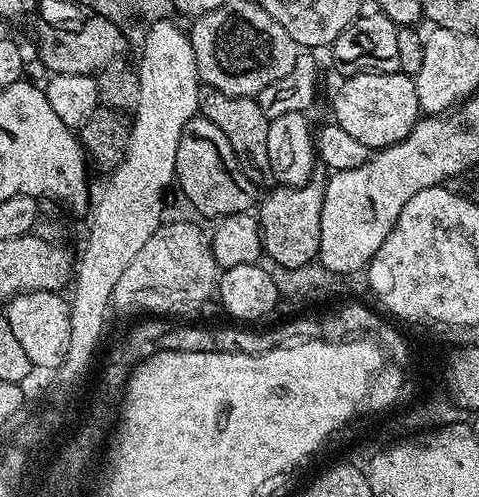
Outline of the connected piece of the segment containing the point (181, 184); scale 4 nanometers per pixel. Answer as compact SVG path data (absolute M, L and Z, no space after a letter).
M199 114L184 126L184 132L180 134L180 146L176 149L176 170L174 171L176 188L186 195L187 200L194 206L195 210L202 216L225 216L238 213L249 213L259 203L260 188L248 178L246 169L236 158L236 150L232 150L232 142L224 138L224 130L216 126L216 122L207 120Z

